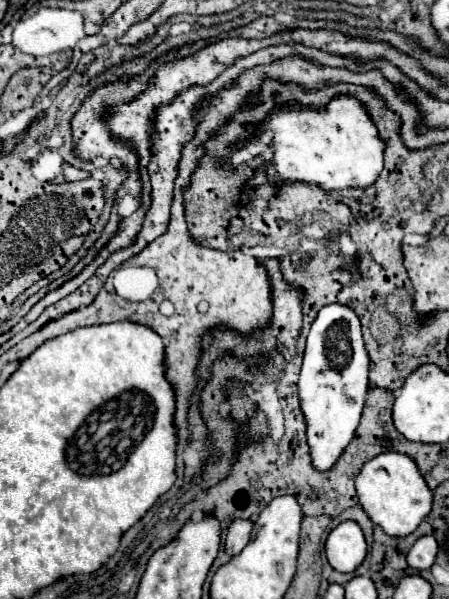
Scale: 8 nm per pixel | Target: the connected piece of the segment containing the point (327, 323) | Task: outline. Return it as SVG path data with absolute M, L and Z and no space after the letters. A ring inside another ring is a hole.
M344 303L324 305L310 327L298 381L312 465L316 469L330 469L352 441L368 395L368 373L370 357L364 347L360 317Z

